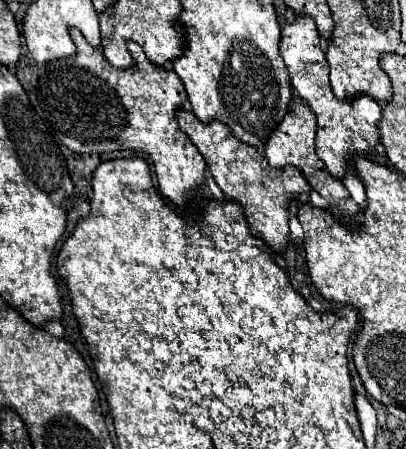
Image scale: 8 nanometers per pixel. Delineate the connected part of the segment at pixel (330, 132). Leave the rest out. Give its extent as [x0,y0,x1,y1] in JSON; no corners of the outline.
[279,17,381,179]

